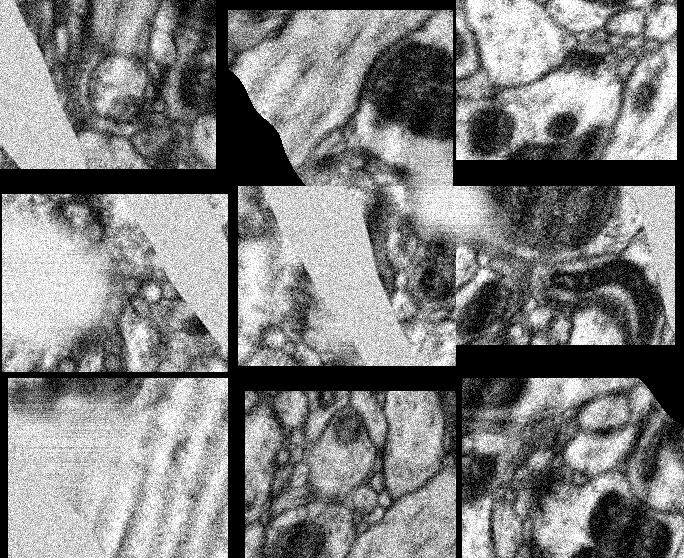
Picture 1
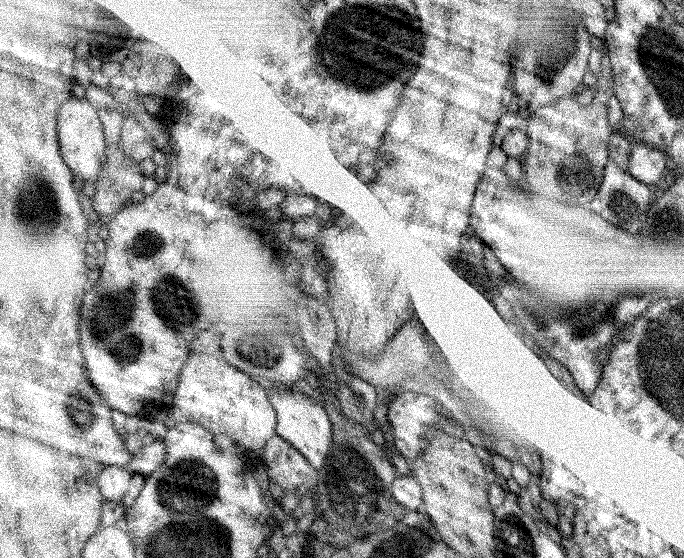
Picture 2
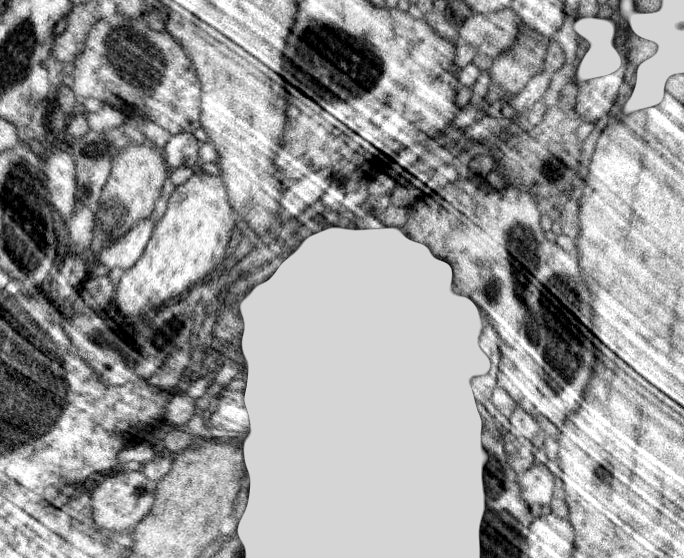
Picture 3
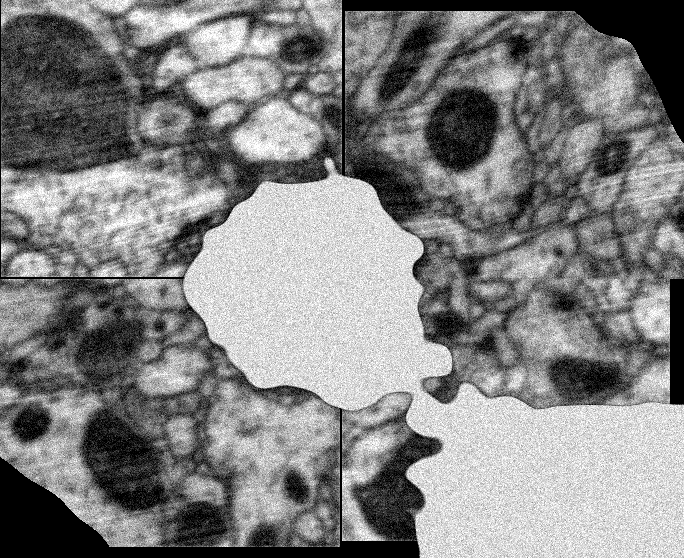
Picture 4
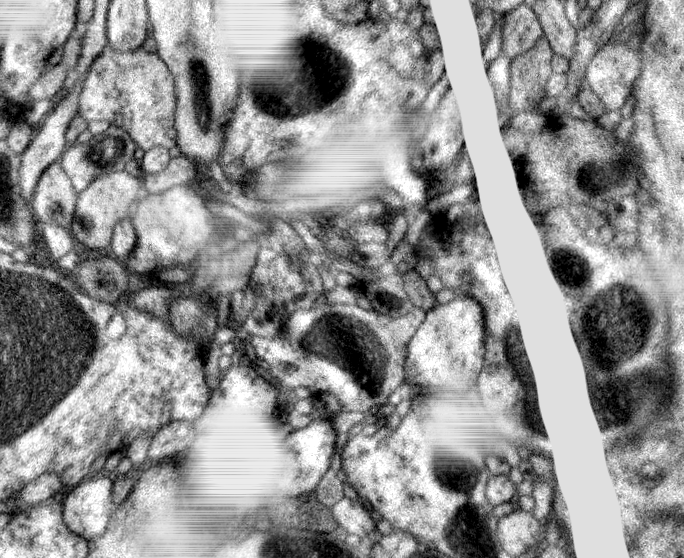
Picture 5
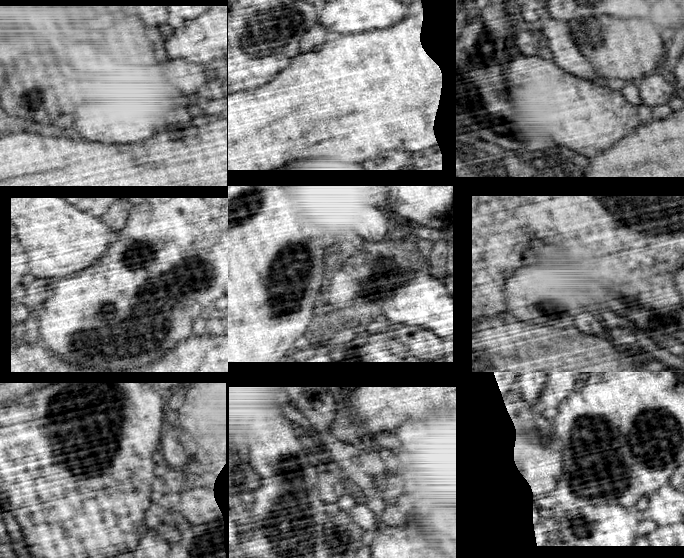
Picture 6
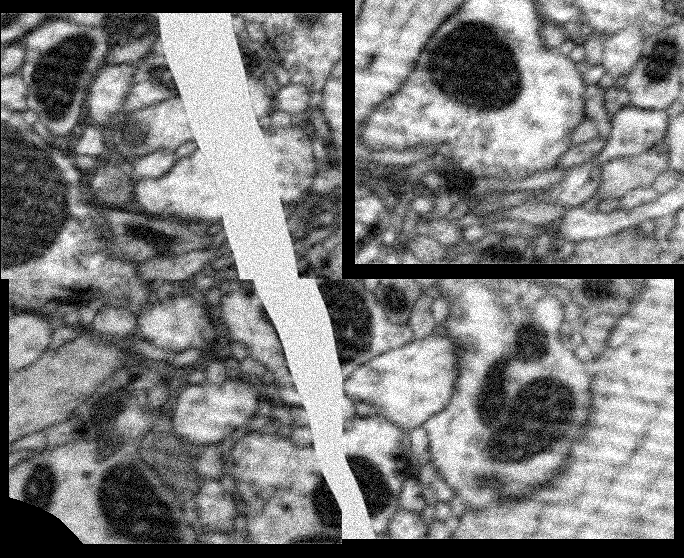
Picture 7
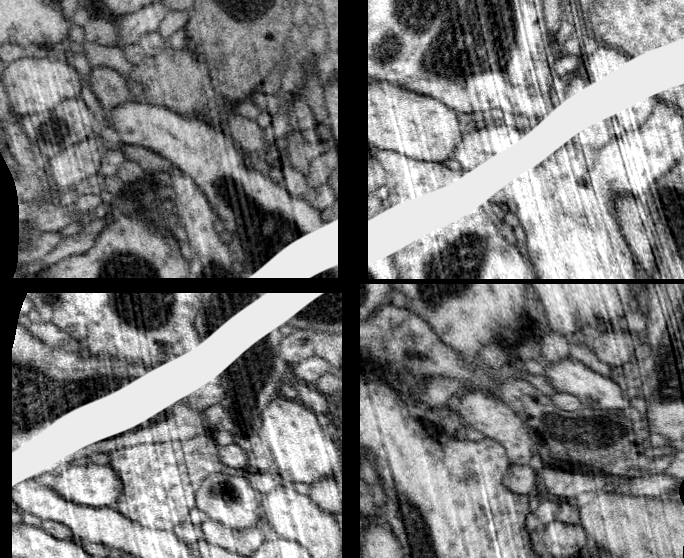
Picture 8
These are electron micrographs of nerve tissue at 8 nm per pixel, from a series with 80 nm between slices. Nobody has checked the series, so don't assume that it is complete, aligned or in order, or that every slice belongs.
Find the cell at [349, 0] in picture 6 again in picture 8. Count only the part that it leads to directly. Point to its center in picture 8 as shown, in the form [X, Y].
[93, 485]

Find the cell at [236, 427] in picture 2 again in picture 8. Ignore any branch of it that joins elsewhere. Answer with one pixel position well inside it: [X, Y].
[401, 120]

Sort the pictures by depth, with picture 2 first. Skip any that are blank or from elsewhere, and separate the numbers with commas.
2, 1, 6, 3, 7, 5, 4, 8

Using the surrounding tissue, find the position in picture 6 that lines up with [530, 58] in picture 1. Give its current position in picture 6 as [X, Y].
[66, 254]

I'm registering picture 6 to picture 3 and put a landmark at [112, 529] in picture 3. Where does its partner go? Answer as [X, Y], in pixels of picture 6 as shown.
[515, 290]

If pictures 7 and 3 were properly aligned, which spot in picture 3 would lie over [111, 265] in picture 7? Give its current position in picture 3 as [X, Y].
[130, 380]

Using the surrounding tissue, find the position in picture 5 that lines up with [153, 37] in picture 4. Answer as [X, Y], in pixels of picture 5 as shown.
[20, 233]

